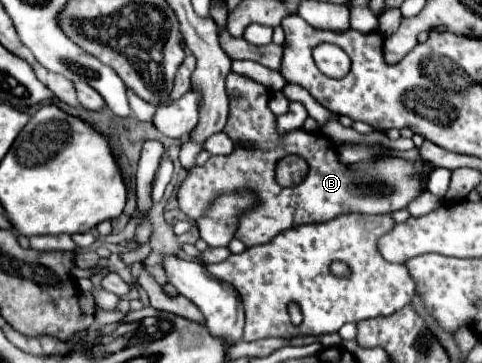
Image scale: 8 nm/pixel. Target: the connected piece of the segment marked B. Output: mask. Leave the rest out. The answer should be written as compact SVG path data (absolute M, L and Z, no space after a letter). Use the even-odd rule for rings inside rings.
M229 73L227 75L227 95L229 95L229 119L225 125L225 133L231 137L231 141L235 145L235 151L227 157L209 157L209 161L203 167L193 167L185 179L185 183L179 189L179 205L181 211L187 213L193 219L199 219L201 213L207 209L207 205L221 193L229 193L229 191L239 191L239 189L255 189L257 195L261 197L261 203L251 209L249 213L245 213L239 221L239 229L235 233L235 237L239 241L243 241L245 247L253 247L253 245L263 245L267 241L271 241L277 233L283 233L287 229L293 229L297 225L307 225L307 223L327 223L343 213L363 213L363 215L385 215L385 213L393 213L399 211L403 207L409 205L411 199L415 199L417 195L421 195L421 175L429 173L433 169L431 163L413 163L401 157L391 157L391 159L377 159L377 161L369 161L369 163L359 163L359 165L351 165L345 167L339 159L337 153L331 145L331 141L321 135L321 133L305 133L305 131L291 131L285 137L281 137L275 129L275 115L269 111L269 89L265 89L263 85L237 75L237 73ZM287 155L299 155L307 161L309 165L309 173L307 177L295 185L295 187L279 187L279 183L275 181L275 165L287 157Z

